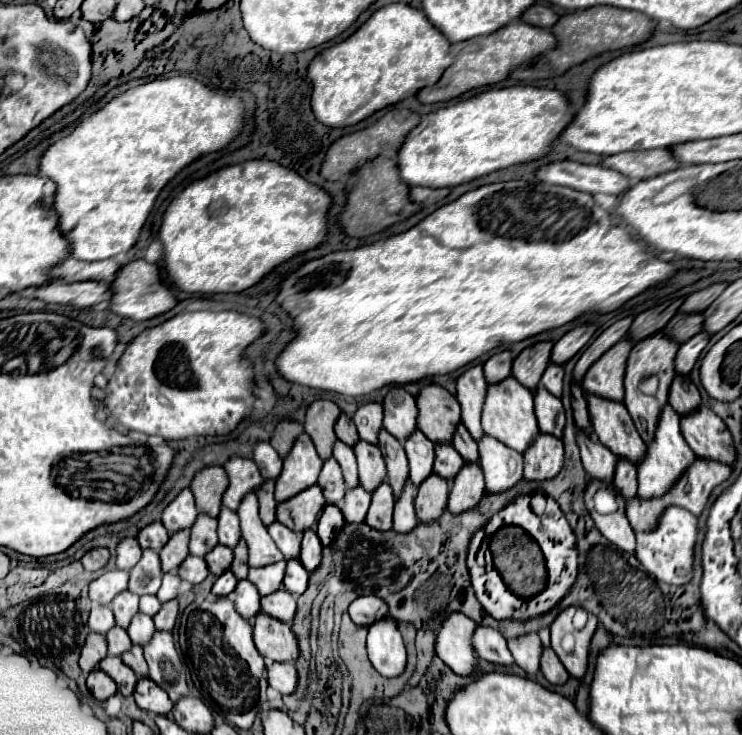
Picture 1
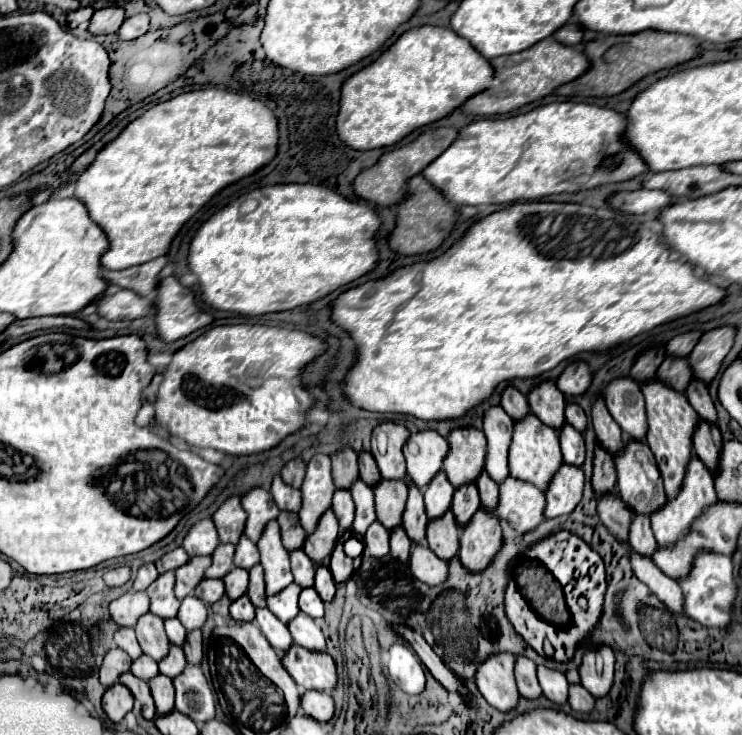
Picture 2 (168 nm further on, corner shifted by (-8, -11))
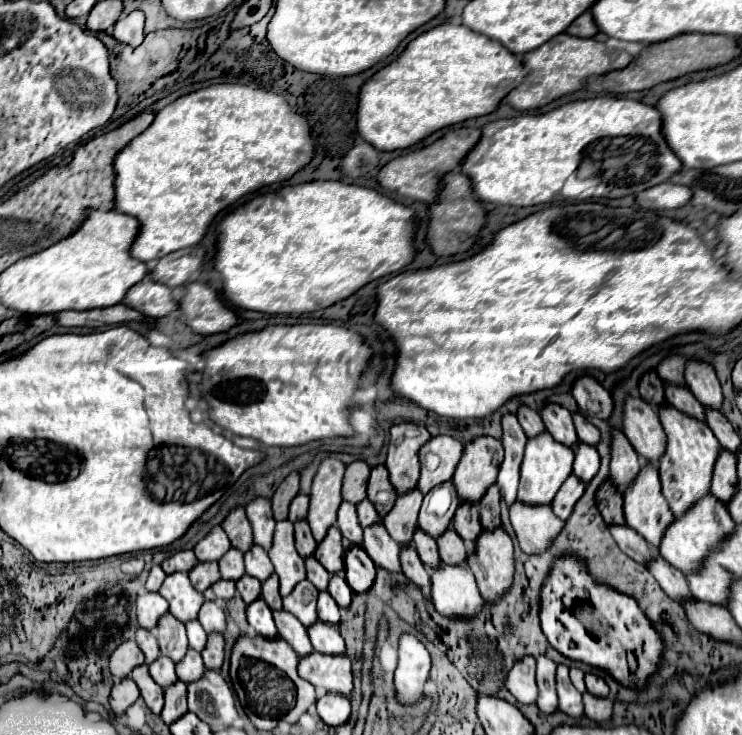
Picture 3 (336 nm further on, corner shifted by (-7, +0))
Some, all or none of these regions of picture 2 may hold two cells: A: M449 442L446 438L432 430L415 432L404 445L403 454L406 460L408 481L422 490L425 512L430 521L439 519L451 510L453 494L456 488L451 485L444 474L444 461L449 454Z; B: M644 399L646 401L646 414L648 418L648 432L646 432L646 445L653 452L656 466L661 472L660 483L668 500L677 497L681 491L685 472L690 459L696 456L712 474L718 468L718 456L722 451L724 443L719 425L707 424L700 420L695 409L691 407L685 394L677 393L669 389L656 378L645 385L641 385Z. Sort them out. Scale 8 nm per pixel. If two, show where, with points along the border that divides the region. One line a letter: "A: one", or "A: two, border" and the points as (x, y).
A: two, border (443, 472), (440, 471), (429, 484), (421, 489)
B: two, border (700, 420), (692, 438), (693, 449), (696, 455)

